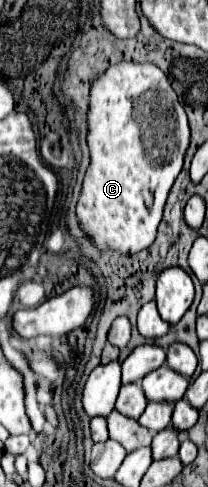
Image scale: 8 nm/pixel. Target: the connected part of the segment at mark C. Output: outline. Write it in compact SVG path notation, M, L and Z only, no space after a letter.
M117 62L93 80L87 110L87 146L91 162L85 170L75 216L81 230L91 236L93 244L101 252L117 250L133 256L153 244L169 190L183 168L189 138L191 132L185 108L179 104L177 94L159 66L151 62Z

